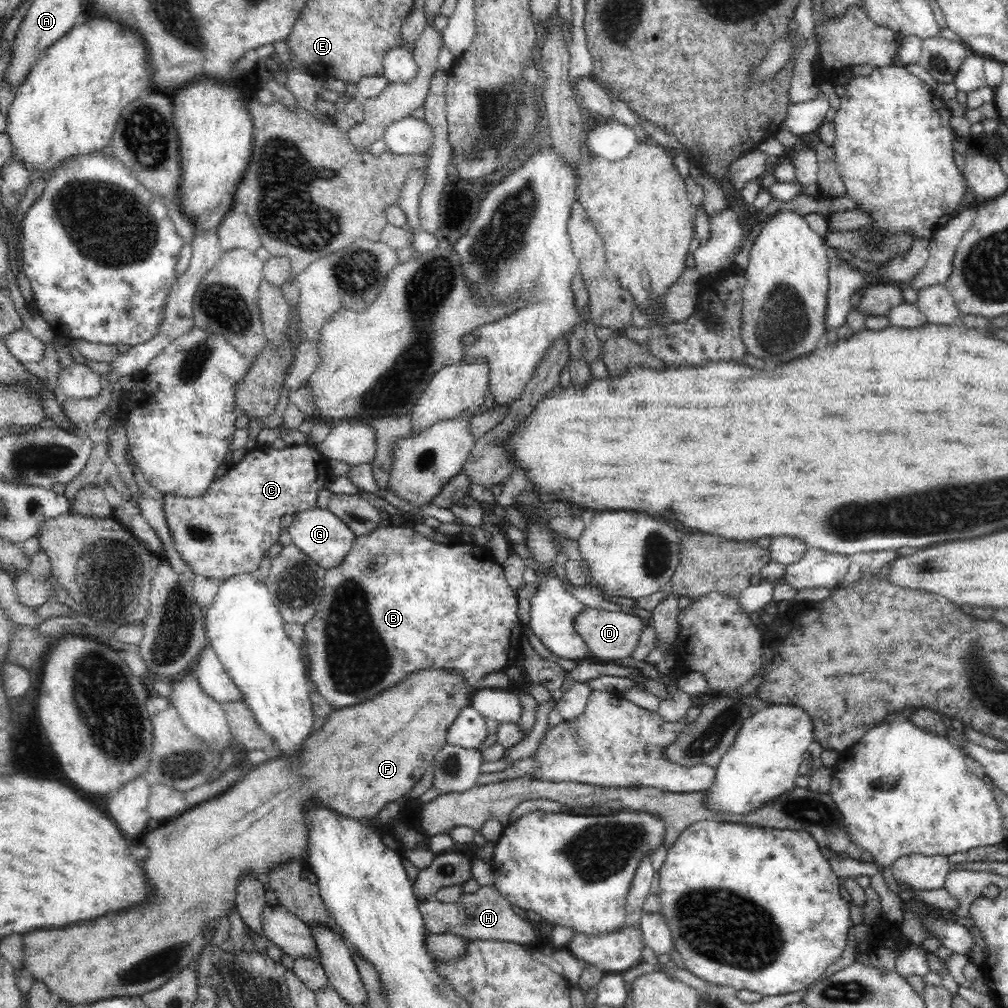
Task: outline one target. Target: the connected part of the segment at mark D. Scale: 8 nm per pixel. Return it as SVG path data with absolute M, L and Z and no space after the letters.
M585 607L574 618L574 630L582 637L590 651L589 658L595 662L607 662L617 658L630 657L638 645L642 619L624 611L608 611L601 608Z

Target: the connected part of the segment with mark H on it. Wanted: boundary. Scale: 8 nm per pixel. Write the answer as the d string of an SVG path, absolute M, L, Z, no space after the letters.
M494 886L481 887L476 894L465 894L453 903L438 899L420 902L418 905L424 926L428 933L450 933L470 940L495 940L513 942L527 947L535 947L539 941L534 927L526 919L512 911L512 905L500 895Z

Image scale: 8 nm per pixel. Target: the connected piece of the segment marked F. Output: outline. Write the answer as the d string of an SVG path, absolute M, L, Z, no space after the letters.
M420 670L412 676L408 676L404 682L400 682L398 686L382 692L380 696L364 702L364 704L350 705L350 708L344 710L335 709L331 712L328 720L322 725L322 728L313 731L306 736L302 747L292 756L279 755L270 760L266 760L261 765L254 767L244 778L233 783L224 792L214 798L210 798L191 808L179 817L171 818L162 822L159 828L150 830L142 836L140 840L144 840L144 846L148 850L148 858L146 858L146 868L150 868L150 876L154 876L154 888L162 888L162 900L158 900L158 904L146 904L146 908L138 908L138 912L122 912L122 916L102 916L102 920L90 920L90 922L82 922L82 924L72 924L72 928L62 928L62 930L36 930L24 936L24 964L26 970L30 970L30 974L36 980L42 980L50 992L58 992L58 996L66 1002L76 1002L76 1004L88 1004L88 1002L98 1002L105 1000L110 996L132 996L142 997L145 993L161 988L166 981L173 976L182 972L207 946L210 942L210 936L216 930L219 919L223 917L229 918L232 909L236 908L235 899L238 890L239 880L242 877L254 877L266 884L265 877L274 872L278 866L286 866L290 862L301 862L306 860L308 846L307 834L309 828L305 822L305 812L314 804L321 804L322 807L330 808L336 815L349 816L350 819L358 821L370 820L389 802L400 800L403 804L408 805L409 792L420 782L422 776L426 772L426 768L430 767L434 762L438 751L444 746L446 732L450 724L457 718L458 713L468 707L468 688L466 688L466 680L458 674L450 674L444 670Z

